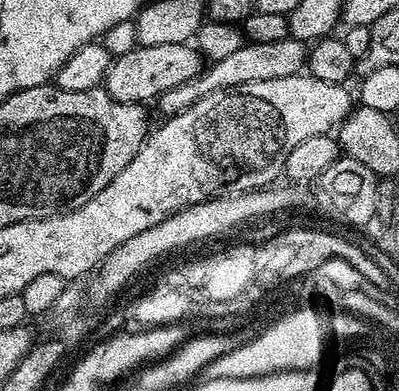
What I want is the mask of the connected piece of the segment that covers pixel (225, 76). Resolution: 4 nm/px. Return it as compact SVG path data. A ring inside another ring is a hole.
M288 37L285 40L276 40L274 44L257 44L247 42L237 52L230 54L226 60L217 60L210 63L196 78L181 84L177 88L169 88L157 99L157 107L163 116L179 114L188 110L201 96L209 96L214 90L237 88L237 84L253 84L257 80L277 80L281 76L293 76L304 73L309 53L308 43Z

